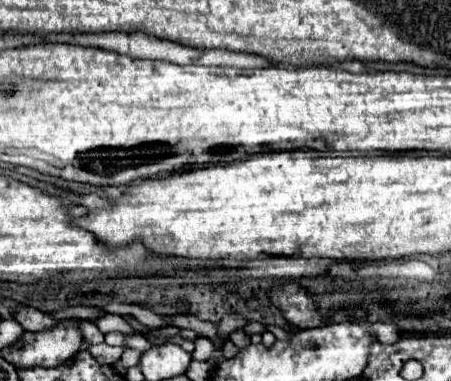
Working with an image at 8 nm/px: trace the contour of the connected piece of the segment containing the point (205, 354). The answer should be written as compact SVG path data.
M198 338L194 341L194 344L195 350L192 356L197 360L210 360L212 350L214 350L214 342L210 342L208 338Z

